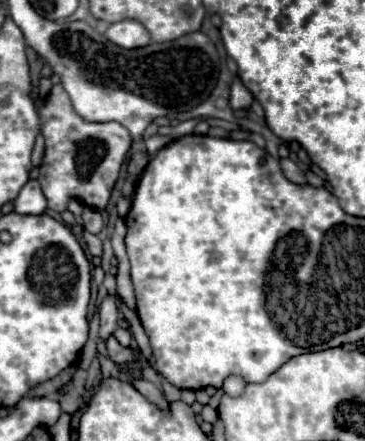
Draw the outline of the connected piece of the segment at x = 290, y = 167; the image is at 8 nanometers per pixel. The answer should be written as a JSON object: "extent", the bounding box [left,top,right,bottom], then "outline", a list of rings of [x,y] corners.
{"extent":[279,159,307,185],"outline":[[[279,159],[279,165],[281,165],[281,171],[285,173],[285,177],[287,177],[289,181],[293,181],[293,183],[301,183],[301,185],[307,183],[303,171],[301,171],[291,159]]]}

